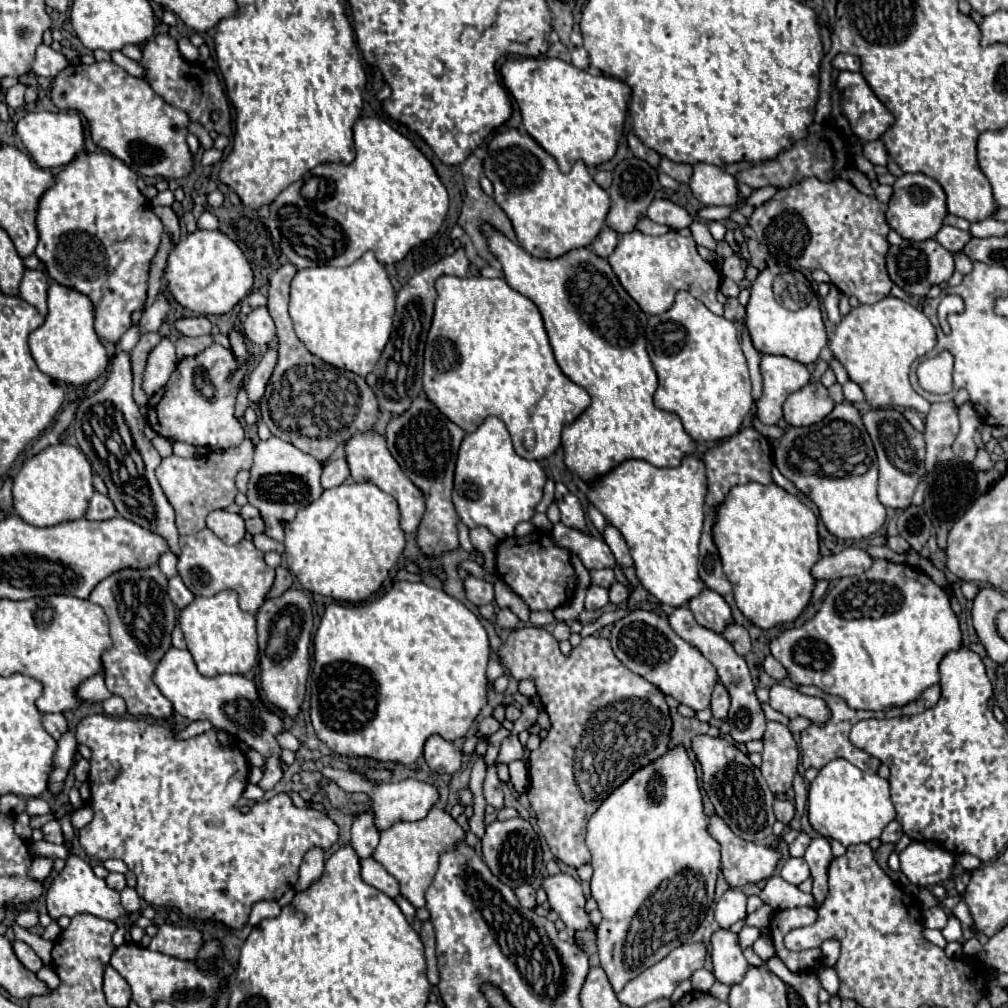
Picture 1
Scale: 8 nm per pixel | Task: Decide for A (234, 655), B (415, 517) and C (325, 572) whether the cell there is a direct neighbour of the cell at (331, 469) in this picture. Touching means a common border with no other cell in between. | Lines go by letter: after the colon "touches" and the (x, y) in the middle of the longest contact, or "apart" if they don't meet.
A: apart
B: touches (348, 465)
C: touches (335, 486)

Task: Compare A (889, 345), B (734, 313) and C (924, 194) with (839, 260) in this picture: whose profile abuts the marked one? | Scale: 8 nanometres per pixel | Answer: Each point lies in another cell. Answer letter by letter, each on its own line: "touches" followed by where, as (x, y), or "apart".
A: touches (876, 301)
B: apart
C: touches (885, 217)

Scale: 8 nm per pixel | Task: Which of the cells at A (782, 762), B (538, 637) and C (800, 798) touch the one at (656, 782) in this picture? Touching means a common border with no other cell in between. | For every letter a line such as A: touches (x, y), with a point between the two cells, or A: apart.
A: apart
B: touches (609, 795)
C: apart

